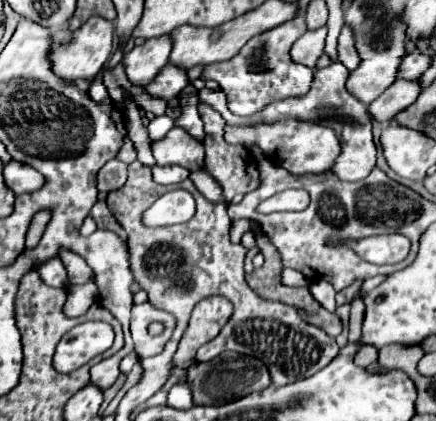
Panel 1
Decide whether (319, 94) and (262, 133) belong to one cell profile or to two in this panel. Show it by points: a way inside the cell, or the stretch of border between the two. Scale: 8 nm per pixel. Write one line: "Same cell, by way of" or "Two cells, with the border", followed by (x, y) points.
Two cells, with the border (226, 125), (248, 126), (294, 118), (300, 121), (312, 120), (314, 123), (325, 125), (335, 132)

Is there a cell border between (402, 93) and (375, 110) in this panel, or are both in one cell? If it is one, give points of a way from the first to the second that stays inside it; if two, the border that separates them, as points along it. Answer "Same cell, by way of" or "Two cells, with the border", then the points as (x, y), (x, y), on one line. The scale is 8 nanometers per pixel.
Same cell, by way of (391, 106)

